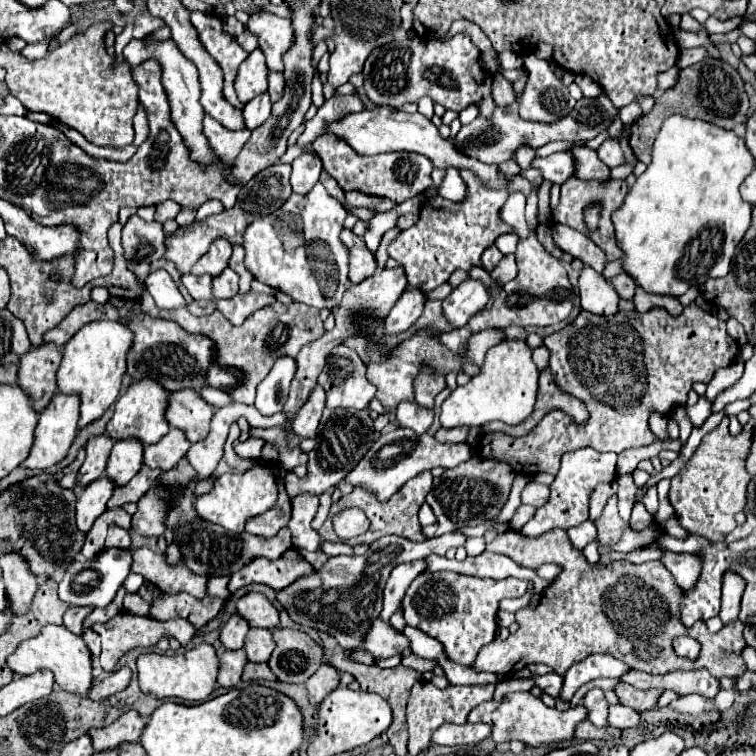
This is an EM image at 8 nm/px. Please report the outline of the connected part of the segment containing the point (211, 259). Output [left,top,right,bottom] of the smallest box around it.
[191,239,231,277]

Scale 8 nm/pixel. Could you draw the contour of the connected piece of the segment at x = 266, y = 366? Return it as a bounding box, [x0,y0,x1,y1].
[141,291,325,405]

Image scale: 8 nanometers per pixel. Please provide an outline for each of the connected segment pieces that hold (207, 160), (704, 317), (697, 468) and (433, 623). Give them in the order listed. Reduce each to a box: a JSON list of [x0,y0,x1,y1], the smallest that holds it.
[[123,39,217,165],[487,303,737,475],[669,417,752,541],[401,571,527,667]]

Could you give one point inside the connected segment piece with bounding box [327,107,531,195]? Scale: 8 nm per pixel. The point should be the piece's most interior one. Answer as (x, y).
(377, 131)

